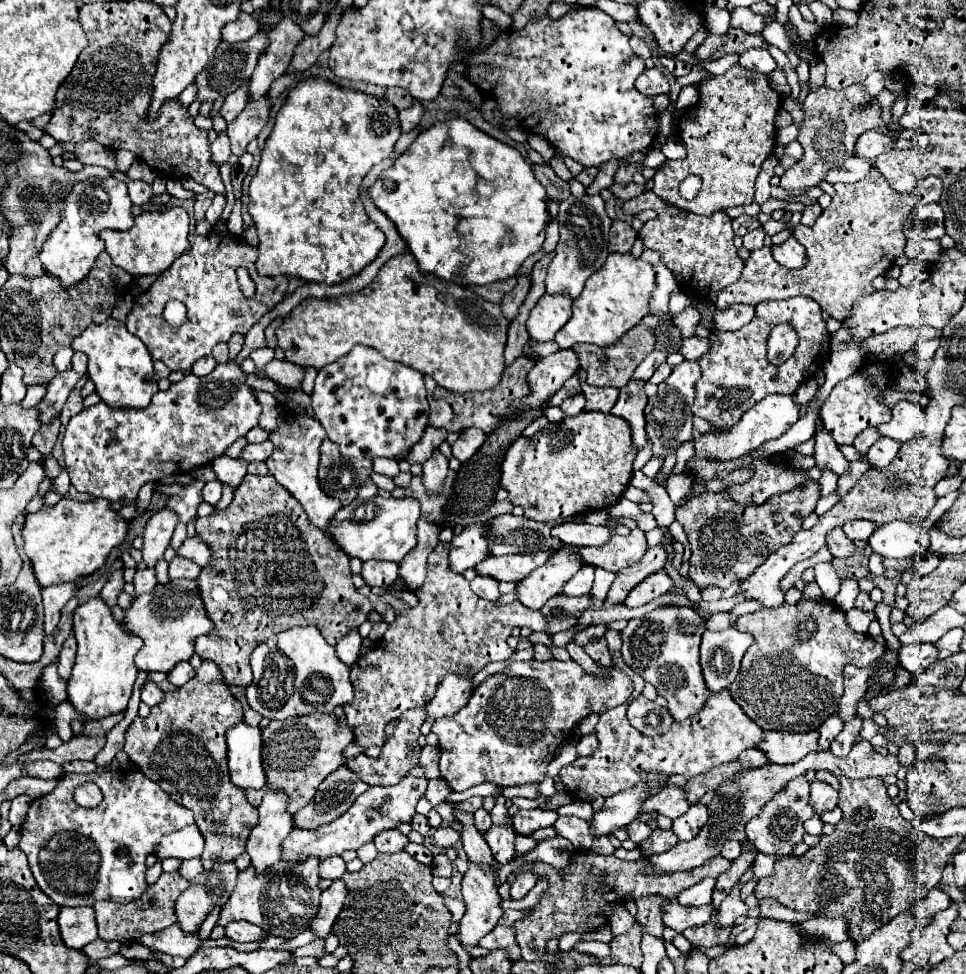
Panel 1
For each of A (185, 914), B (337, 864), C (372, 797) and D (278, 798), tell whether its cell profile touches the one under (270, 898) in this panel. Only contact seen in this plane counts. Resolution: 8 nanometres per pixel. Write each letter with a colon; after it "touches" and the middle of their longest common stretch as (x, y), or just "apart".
A: touches (232, 891)
B: touches (317, 870)
C: touches (301, 861)
D: touches (265, 870)

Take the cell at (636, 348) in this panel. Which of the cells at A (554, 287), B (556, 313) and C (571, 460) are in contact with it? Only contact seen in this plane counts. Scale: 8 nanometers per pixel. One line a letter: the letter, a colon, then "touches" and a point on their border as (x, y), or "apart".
A: apart
B: apart
C: apart

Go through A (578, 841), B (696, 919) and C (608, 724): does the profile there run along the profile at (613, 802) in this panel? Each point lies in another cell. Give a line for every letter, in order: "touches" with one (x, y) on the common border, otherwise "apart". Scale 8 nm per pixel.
A: touches (589, 830)
B: apart
C: touches (639, 780)

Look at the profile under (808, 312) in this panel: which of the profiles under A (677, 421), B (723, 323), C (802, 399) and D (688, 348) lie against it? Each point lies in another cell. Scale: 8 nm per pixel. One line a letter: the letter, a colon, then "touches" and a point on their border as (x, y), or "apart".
A: touches (694, 388)
B: touches (740, 327)
C: touches (802, 383)
D: touches (707, 350)

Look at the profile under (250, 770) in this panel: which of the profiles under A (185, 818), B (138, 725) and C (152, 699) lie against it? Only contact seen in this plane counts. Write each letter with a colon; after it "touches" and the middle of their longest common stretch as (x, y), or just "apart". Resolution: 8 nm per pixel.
A: apart
B: touches (227, 760)
C: apart

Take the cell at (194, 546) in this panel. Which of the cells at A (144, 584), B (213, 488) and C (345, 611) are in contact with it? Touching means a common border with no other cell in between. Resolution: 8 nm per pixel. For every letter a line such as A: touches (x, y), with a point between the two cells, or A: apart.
A: apart
B: apart
C: touches (207, 547)

